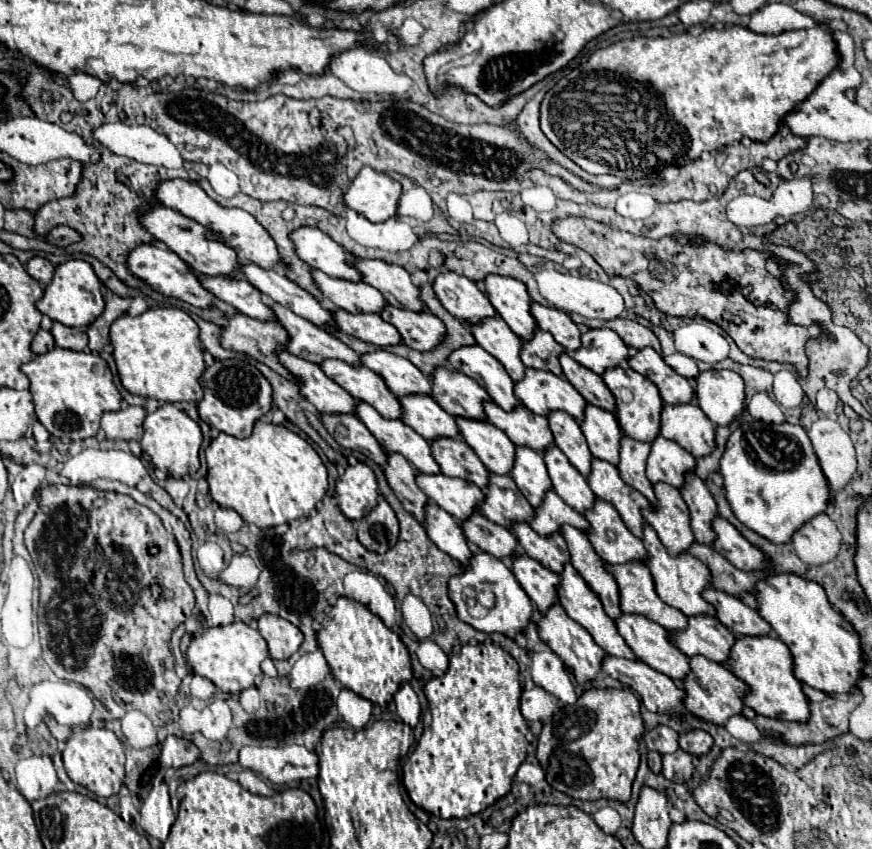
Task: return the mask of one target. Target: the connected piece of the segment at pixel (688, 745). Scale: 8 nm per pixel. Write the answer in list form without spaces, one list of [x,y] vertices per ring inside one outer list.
[[[692,729],[688,733],[680,735],[680,747],[692,755],[704,755],[710,751],[712,747],[712,737],[710,733],[702,731],[702,729]]]

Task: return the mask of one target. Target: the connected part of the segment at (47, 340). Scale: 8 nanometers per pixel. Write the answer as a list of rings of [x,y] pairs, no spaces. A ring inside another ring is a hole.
[[[40,329],[40,331],[34,335],[34,339],[32,339],[32,353],[34,353],[34,355],[52,351],[54,347],[56,347],[56,345],[54,345],[54,339],[52,339],[52,333],[50,333],[50,331]]]

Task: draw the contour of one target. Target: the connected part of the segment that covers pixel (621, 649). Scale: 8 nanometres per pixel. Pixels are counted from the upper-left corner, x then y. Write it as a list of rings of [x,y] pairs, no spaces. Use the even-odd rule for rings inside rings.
[[[566,563],[562,573],[560,573],[560,585],[558,585],[558,603],[566,609],[568,617],[572,617],[576,623],[580,623],[590,635],[592,639],[610,655],[614,657],[626,657],[626,659],[636,659],[632,655],[632,651],[628,651],[628,645],[624,643],[624,639],[620,639],[614,621],[604,613],[600,599],[596,597],[594,591],[590,591],[590,587],[584,583],[584,579],[580,579],[578,571],[572,567],[572,563]]]

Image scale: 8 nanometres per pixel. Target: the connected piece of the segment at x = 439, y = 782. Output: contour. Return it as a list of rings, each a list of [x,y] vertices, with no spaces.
[[[492,641],[462,645],[442,677],[426,683],[432,723],[404,763],[404,787],[416,807],[442,819],[470,817],[504,797],[526,759],[528,721],[520,713],[518,663]]]

